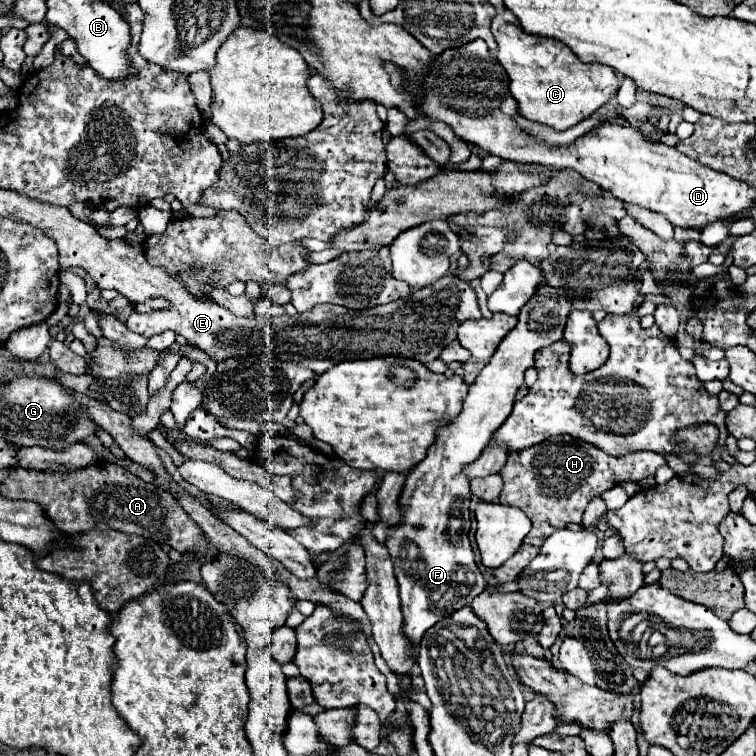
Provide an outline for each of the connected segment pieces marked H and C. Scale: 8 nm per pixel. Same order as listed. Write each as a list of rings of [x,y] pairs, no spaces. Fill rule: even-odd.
[[[564,434],[540,442],[530,450],[508,454],[506,464],[498,472],[504,480],[500,502],[518,506],[532,520],[532,530],[524,538],[524,544],[542,546],[554,530],[562,530],[570,522],[580,524],[582,514],[594,496],[600,496],[622,482],[640,482],[650,478],[664,464],[666,458],[656,452],[632,452],[622,458],[614,458],[588,442]]]
[[[500,10],[492,18],[492,34],[498,42],[498,60],[510,76],[510,92],[524,118],[566,130],[604,106],[618,90],[618,76],[610,66],[584,64],[566,44],[526,34],[512,10]]]

